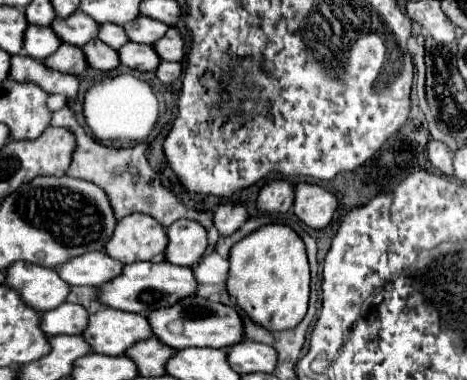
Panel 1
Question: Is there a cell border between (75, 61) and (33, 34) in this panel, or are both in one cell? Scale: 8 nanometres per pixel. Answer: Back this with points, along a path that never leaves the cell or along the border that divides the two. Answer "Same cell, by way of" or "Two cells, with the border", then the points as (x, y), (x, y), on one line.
Two cells, with the border (41, 60), (47, 58), (47, 56), (51, 56), (53, 52), (56, 52), (57, 48), (60, 48), (62, 43)

